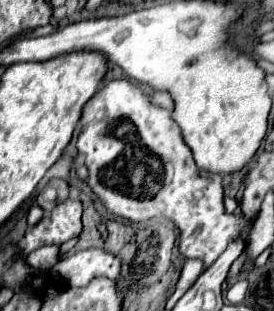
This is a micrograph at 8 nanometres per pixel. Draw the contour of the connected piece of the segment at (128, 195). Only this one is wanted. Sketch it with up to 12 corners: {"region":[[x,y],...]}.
{"region":[[131,79],[83,107],[77,149],[109,213],[173,219],[209,267],[239,233],[221,177]]}

